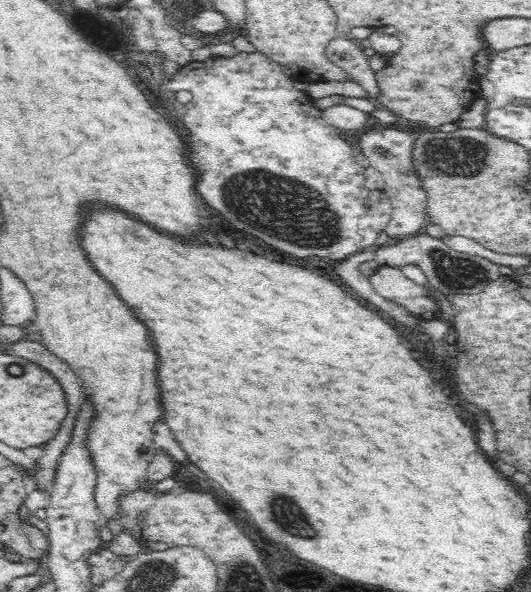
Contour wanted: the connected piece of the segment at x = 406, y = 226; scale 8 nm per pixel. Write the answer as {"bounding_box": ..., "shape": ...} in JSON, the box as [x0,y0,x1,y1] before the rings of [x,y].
{"bounding_box":[358,128,430,239],"shape":[[[396,128],[368,130],[358,140],[359,152],[364,154],[368,164],[384,177],[385,183],[380,189],[380,193],[389,199],[392,210],[384,231],[396,239],[425,232],[424,228],[430,222],[425,211],[427,195],[422,186],[422,181],[418,177],[419,174],[412,166],[414,143],[415,141],[408,132],[396,130]]]}

